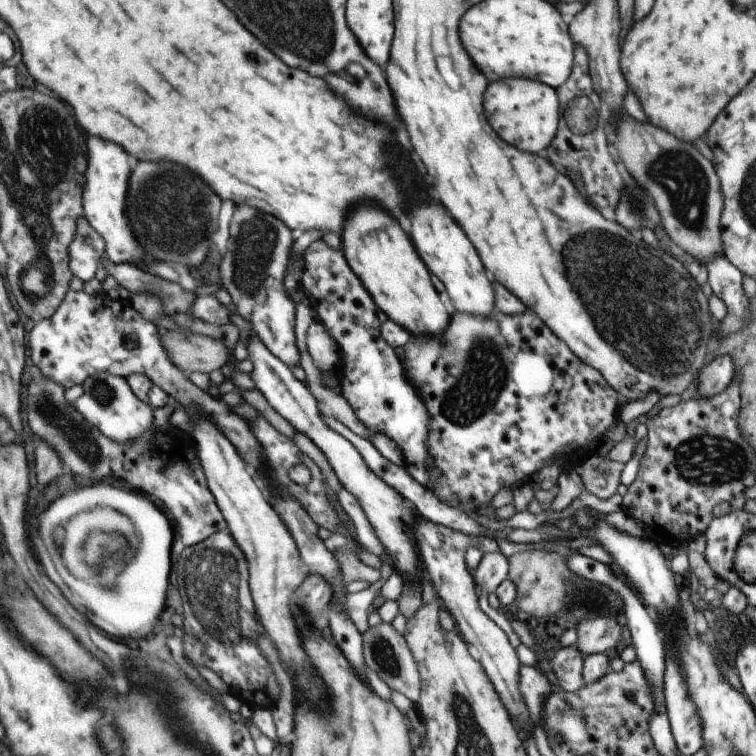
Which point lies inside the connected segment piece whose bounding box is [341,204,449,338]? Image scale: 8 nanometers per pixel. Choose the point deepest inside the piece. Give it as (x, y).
(384, 262)

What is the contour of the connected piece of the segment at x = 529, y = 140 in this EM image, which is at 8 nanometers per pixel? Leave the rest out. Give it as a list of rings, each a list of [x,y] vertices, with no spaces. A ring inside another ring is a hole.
[[[506,77],[499,82],[491,82],[487,86],[487,102],[483,102],[483,106],[491,112],[487,118],[491,118],[491,126],[499,130],[499,138],[531,154],[537,154],[551,143],[559,122],[559,104],[554,88],[534,79]]]

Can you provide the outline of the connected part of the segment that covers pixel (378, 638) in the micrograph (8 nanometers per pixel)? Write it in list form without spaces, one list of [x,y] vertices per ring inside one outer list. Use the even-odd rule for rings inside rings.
[[[383,622],[373,628],[367,628],[360,636],[364,666],[375,672],[390,691],[403,694],[415,704],[420,693],[419,676],[403,636],[395,632],[390,623]]]

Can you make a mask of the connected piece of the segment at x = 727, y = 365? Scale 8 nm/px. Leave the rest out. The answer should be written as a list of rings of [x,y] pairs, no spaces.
[[[728,355],[715,356],[699,371],[697,396],[707,397],[722,392],[735,376],[732,359]]]

